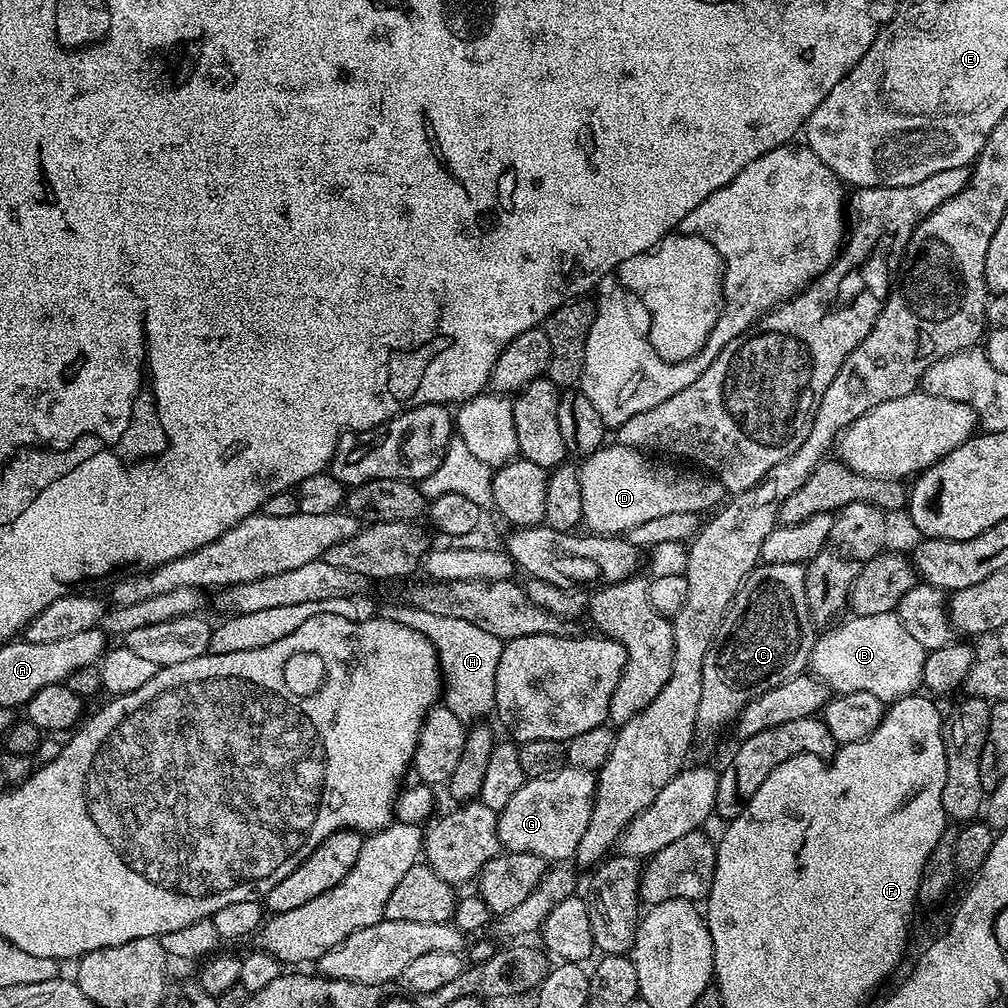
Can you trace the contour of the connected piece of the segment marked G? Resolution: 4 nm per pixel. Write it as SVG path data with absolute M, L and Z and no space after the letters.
M565 766L546 778L525 779L518 794L514 794L514 798L510 798L510 802L506 802L504 809L498 813L496 839L509 853L534 854L546 862L571 861L578 850L578 842L582 842L582 834L586 834L586 826L590 826L590 814L595 801L596 776L586 770Z

